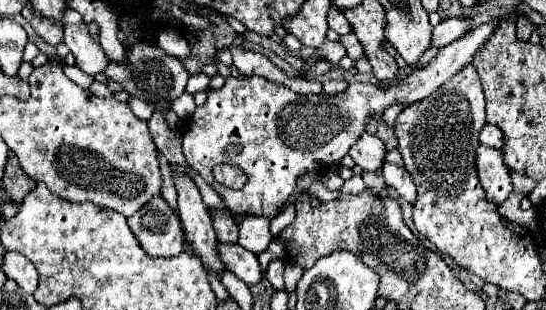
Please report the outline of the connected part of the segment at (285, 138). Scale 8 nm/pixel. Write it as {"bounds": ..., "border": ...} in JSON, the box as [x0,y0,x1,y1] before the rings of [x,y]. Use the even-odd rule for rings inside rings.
{"bounds":[182,19,496,219],"border":[[[496,19],[470,29],[448,47],[442,47],[424,69],[416,69],[398,85],[388,87],[356,81],[338,95],[298,95],[268,79],[248,77],[246,81],[240,81],[230,77],[222,89],[208,91],[206,105],[198,107],[188,119],[182,133],[182,153],[188,165],[220,193],[232,213],[250,213],[272,219],[294,195],[300,177],[338,165],[366,131],[372,115],[382,115],[386,107],[396,103],[402,103],[404,107],[412,105],[452,79],[464,63],[472,61],[478,47],[488,41],[492,27],[496,27]],[[220,163],[238,165],[248,175],[246,185],[242,189],[228,189],[218,183],[212,169]]]}

